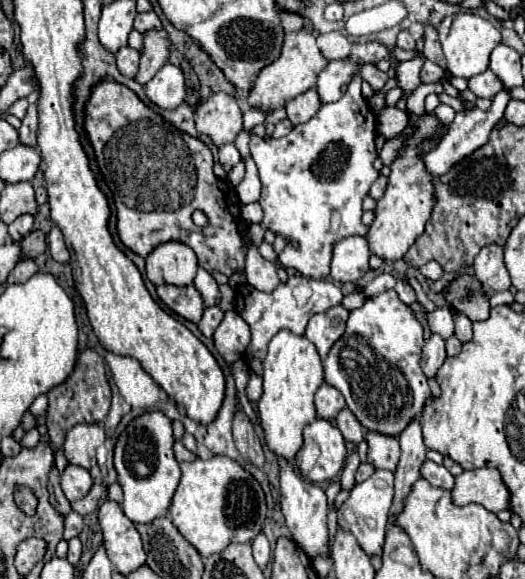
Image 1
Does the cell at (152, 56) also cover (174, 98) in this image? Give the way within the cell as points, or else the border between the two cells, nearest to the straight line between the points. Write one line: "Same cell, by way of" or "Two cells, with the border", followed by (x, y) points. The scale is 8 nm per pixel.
Two cells, with the border (145, 86), (146, 83), (148, 83), (148, 81), (150, 81), (150, 79), (152, 79), (152, 77), (154, 77), (154, 75), (168, 62)

